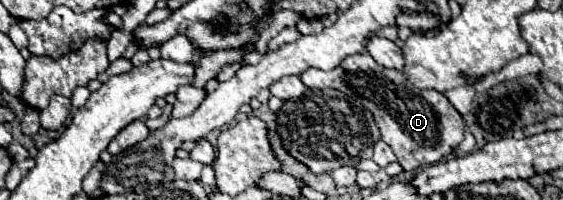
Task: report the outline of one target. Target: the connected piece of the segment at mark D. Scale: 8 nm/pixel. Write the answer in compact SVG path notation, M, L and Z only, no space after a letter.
M369 54L349 56L329 72L309 68L301 74L301 82L307 88L341 90L351 100L365 106L373 114L375 124L381 130L381 140L385 140L393 148L393 154L407 172L439 162L463 140L463 118L441 92L419 90L409 82L405 72L379 66Z

